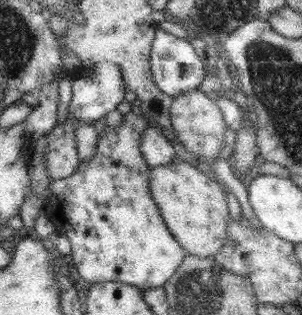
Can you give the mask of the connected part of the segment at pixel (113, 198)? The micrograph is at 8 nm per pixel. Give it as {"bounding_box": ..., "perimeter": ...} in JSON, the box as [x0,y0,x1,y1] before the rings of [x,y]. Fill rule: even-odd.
{"bounding_box":[46,109,188,291],"perimeter":[[[124,109],[122,123],[116,128],[107,127],[105,134],[100,136],[97,147],[98,152],[96,152],[96,155],[90,161],[81,162],[81,167],[78,168],[72,176],[52,182],[51,188],[47,191],[50,206],[46,215],[51,221],[54,221],[60,229],[62,229],[62,233],[68,238],[71,243],[73,264],[80,277],[90,284],[101,284],[102,282],[117,280],[127,283],[128,285],[135,285],[144,291],[152,288],[164,287],[164,285],[174,277],[174,273],[177,273],[180,265],[182,265],[185,257],[188,255],[188,253],[182,248],[182,245],[178,243],[174,234],[170,232],[169,225],[166,223],[161,209],[158,207],[157,202],[154,201],[153,193],[151,192],[151,168],[146,163],[145,155],[141,148],[141,139],[148,126],[149,121],[146,117],[143,115],[136,115],[136,113]]]}

